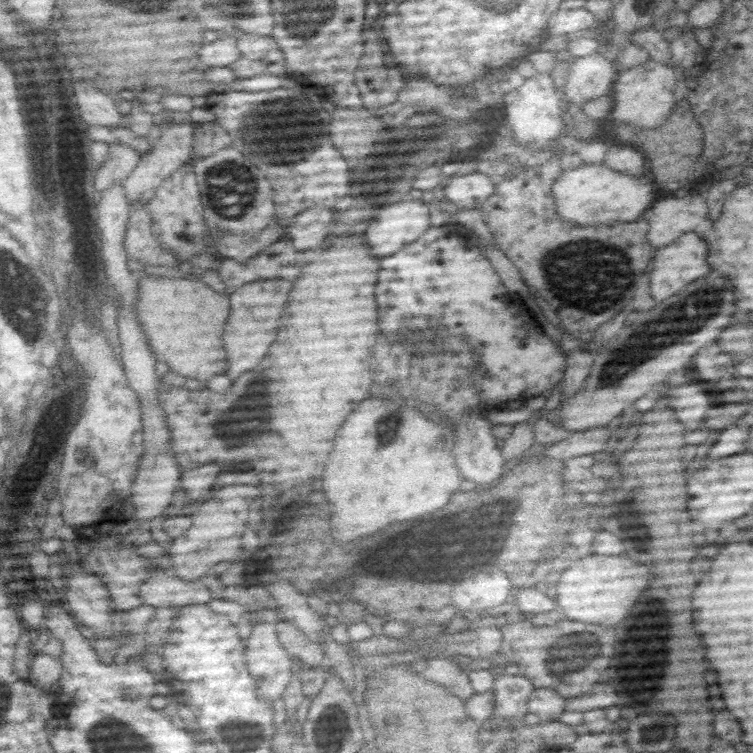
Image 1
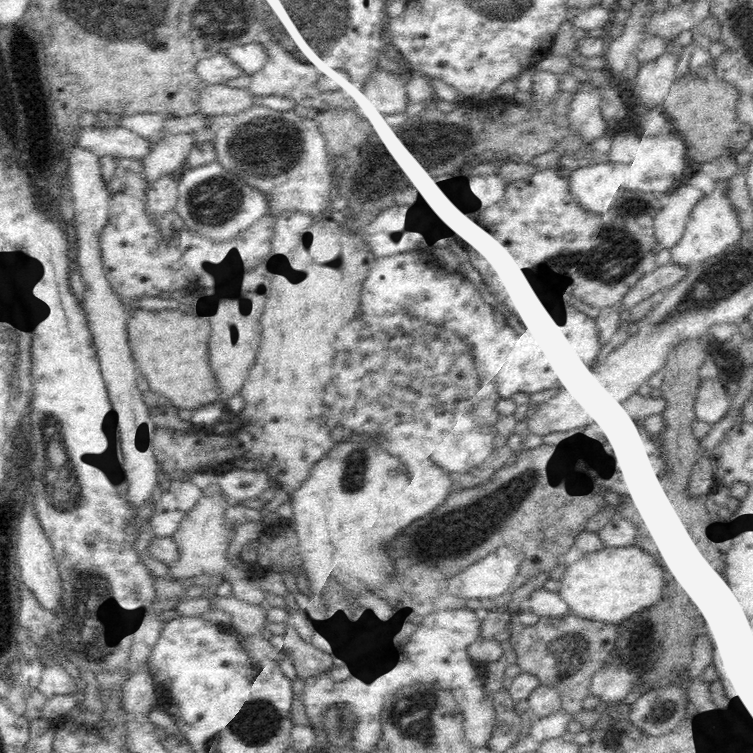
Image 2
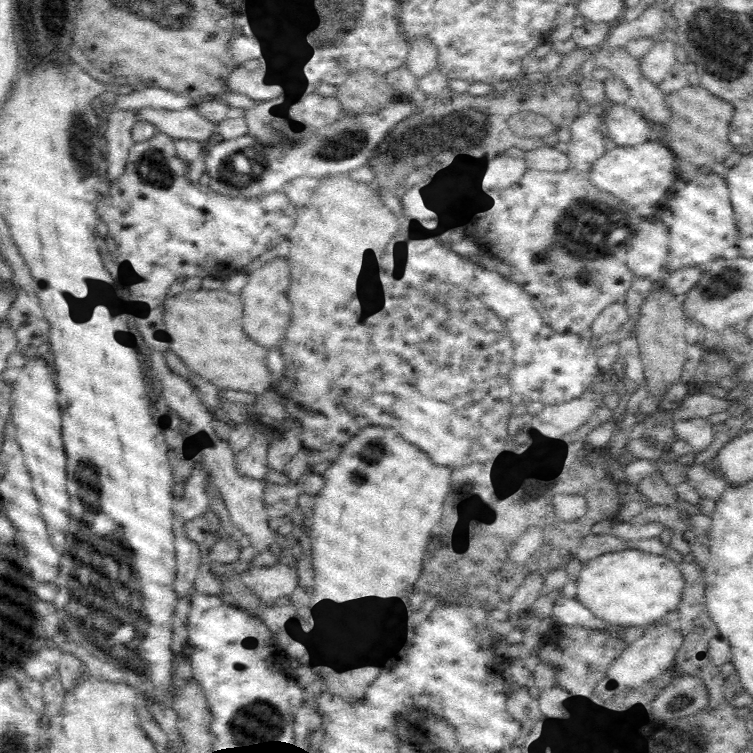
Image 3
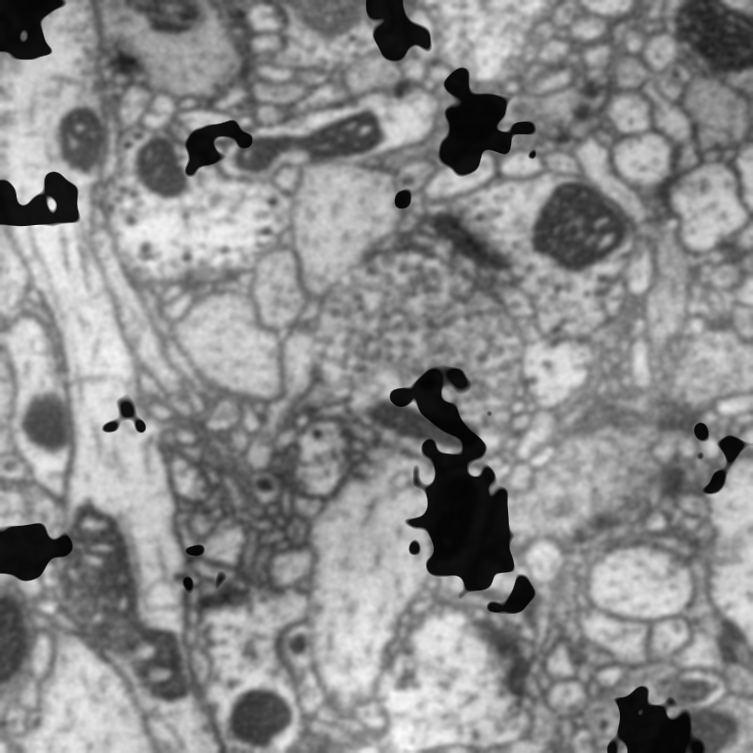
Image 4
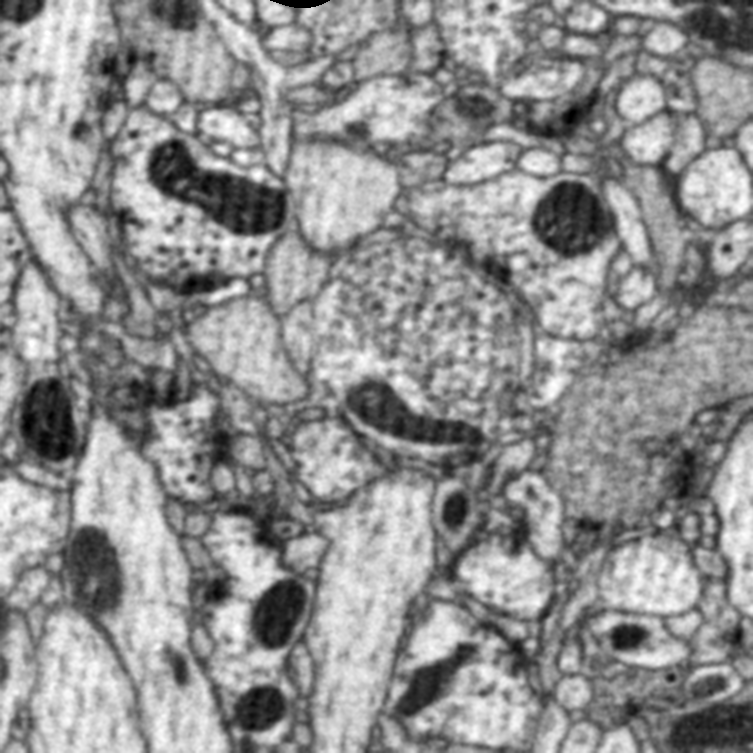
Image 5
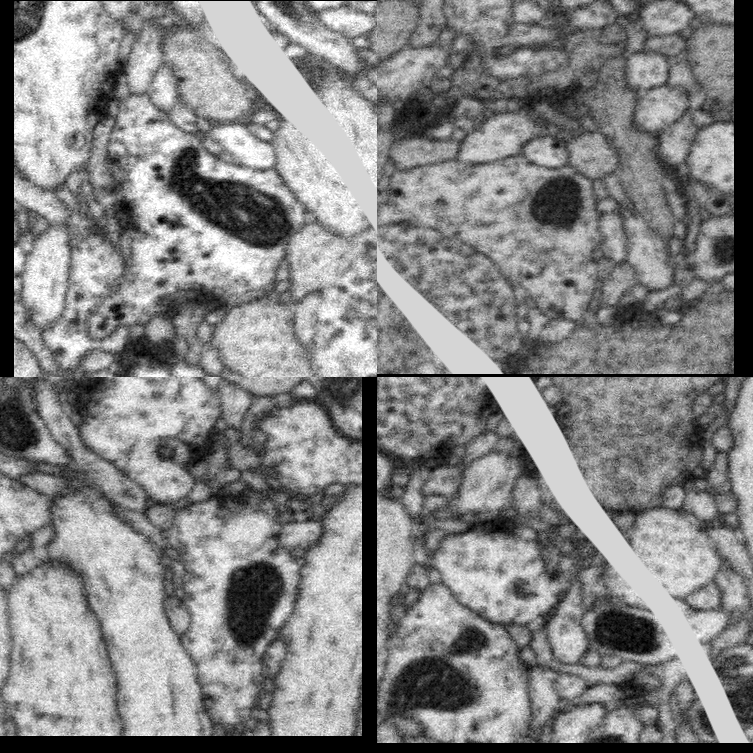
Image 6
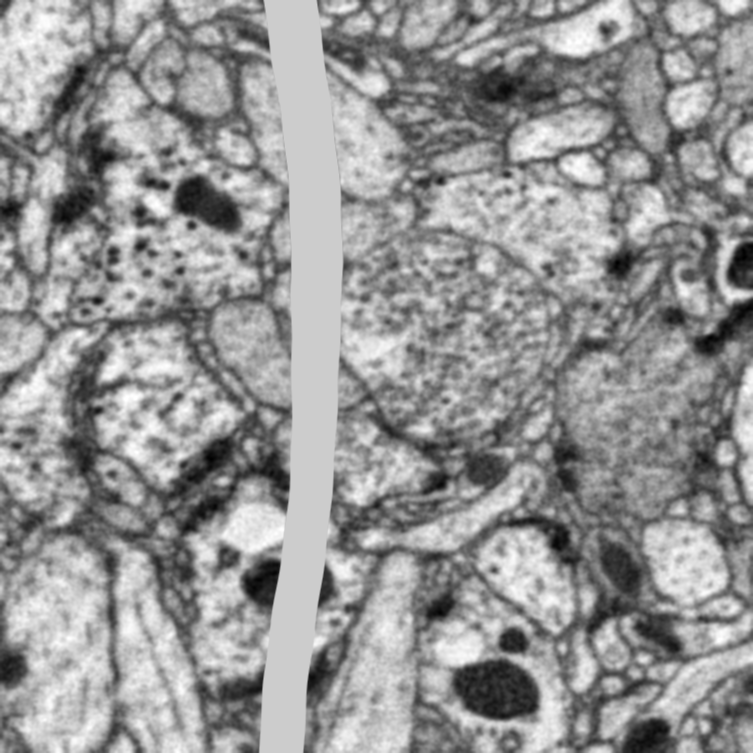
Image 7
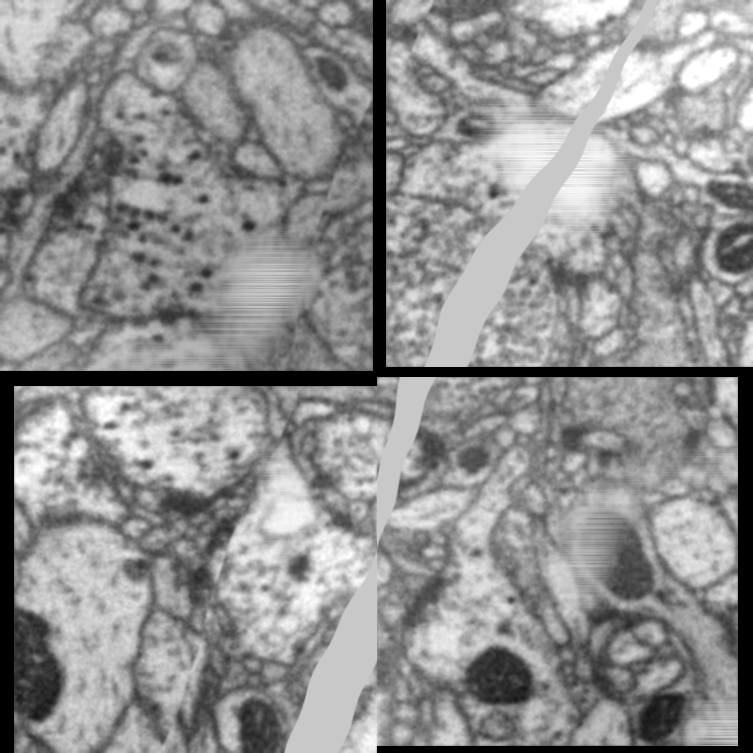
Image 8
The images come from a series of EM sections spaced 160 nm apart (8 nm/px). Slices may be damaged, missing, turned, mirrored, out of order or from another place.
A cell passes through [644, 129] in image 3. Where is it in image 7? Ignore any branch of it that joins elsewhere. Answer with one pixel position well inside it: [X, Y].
[680, 65]

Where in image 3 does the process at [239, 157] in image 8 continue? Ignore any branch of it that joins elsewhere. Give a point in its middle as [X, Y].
[188, 124]

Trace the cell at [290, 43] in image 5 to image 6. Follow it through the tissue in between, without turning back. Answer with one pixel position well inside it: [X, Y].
[348, 20]

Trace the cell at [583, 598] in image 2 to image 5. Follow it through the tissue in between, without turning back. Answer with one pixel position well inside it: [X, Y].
[657, 575]

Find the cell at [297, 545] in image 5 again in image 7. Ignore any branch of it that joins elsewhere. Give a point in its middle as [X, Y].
[527, 485]

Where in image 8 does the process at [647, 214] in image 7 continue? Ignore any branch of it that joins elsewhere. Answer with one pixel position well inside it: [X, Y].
[654, 178]

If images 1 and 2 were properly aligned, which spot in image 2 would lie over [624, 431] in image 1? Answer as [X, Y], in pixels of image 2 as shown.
[643, 410]

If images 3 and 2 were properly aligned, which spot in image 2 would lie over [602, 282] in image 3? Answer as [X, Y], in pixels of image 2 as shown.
[619, 262]

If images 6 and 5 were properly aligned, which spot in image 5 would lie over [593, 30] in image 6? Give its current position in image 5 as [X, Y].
[601, 41]

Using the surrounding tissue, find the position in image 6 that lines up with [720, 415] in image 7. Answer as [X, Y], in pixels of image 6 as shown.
[716, 397]

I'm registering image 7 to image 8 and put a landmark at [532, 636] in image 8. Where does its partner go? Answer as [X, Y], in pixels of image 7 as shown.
[538, 645]

